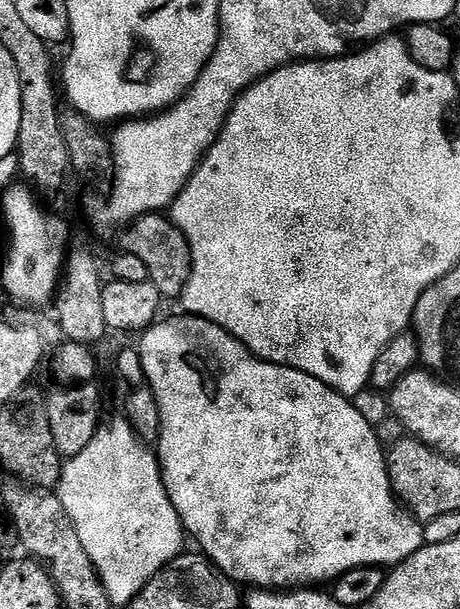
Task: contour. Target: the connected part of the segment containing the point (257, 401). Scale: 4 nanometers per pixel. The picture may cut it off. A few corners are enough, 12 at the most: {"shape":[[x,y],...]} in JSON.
{"shape":[[190,315],[138,338],[204,557],[290,591],[423,525],[376,426]]}

